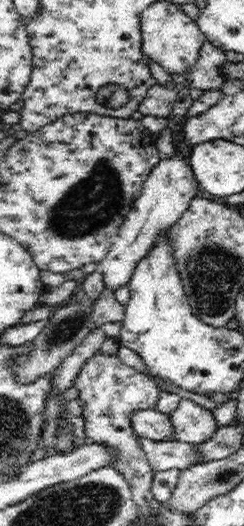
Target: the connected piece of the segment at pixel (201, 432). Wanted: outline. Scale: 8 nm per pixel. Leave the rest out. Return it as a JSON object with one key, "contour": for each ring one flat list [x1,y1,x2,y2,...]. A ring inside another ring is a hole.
{"contour":[[183,398,170,413,174,439,181,443,200,444,211,439,218,430,220,418,211,410]]}

